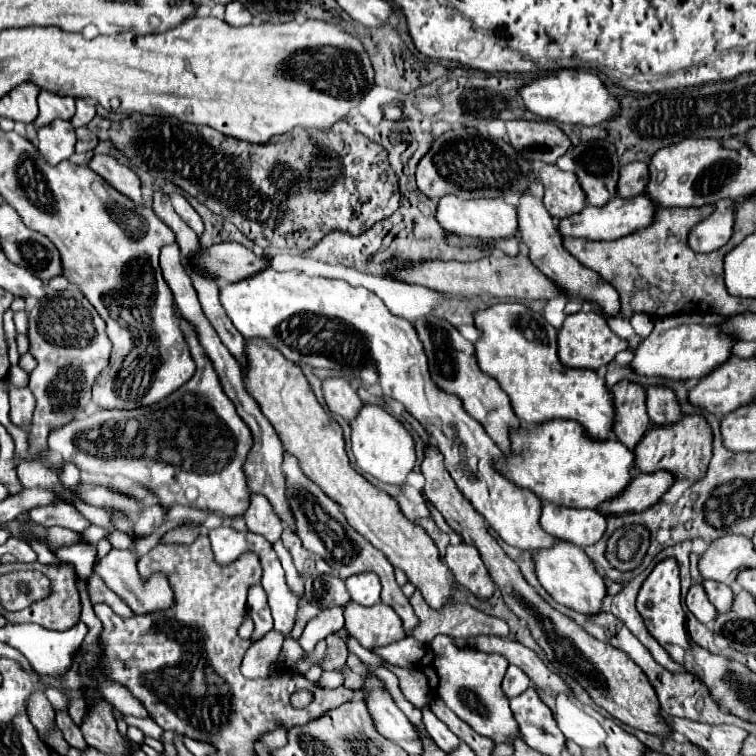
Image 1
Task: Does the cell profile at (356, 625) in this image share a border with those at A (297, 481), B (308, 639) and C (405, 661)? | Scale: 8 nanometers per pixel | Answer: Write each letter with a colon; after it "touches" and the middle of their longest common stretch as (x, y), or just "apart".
A: touches (397, 614)
B: touches (343, 616)
C: touches (390, 644)

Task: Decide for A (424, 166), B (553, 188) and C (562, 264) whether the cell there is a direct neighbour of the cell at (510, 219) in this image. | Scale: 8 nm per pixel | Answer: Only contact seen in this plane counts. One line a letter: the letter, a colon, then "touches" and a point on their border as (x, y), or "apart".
A: touches (477, 198)
B: apart
C: touches (517, 220)

